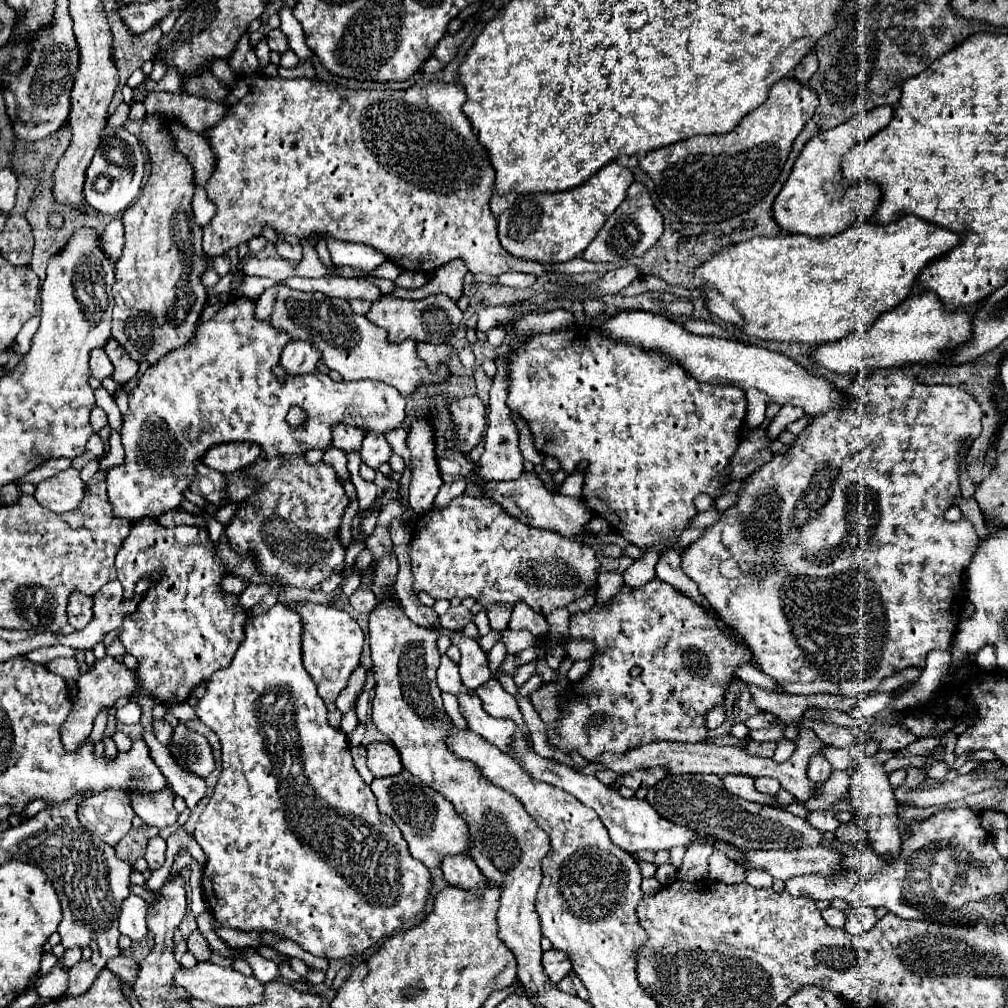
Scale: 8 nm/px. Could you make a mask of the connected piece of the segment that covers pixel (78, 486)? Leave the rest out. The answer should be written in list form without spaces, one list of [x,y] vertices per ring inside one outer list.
[[[69,468],[37,484],[35,498],[41,506],[61,514],[61,512],[75,510],[83,498],[83,492],[85,492],[85,484],[79,478],[79,472],[75,468]]]

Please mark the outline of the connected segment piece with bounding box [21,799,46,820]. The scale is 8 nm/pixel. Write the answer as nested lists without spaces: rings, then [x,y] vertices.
[[[36,799],[25,807],[25,810],[21,813],[21,816],[23,816],[23,820],[29,819],[44,808],[46,808],[46,801],[42,799]]]

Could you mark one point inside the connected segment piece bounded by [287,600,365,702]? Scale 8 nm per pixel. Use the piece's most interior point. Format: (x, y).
(331, 641)

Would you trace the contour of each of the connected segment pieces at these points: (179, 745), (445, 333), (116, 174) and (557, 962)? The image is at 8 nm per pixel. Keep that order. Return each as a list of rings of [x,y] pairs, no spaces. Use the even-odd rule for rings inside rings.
[[[185,724],[175,726],[167,748],[181,768],[199,778],[207,778],[215,768],[215,758],[207,738],[195,730],[189,730]]]
[[[445,294],[429,296],[423,300],[403,300],[395,296],[383,296],[373,302],[371,310],[367,312],[367,320],[379,328],[385,328],[393,342],[403,342],[405,338],[413,338],[413,340],[431,342],[431,344],[445,344],[459,328],[463,320],[463,312]]]
[[[119,128],[111,134],[105,134],[101,138],[101,144],[99,144],[95,156],[93,156],[93,162],[89,164],[89,168],[85,172],[85,186],[83,186],[85,200],[99,214],[117,216],[119,212],[127,210],[131,206],[131,202],[137,200],[137,196],[141,192],[143,174],[145,174],[145,156],[143,156],[143,150],[141,150],[141,144],[139,144],[137,136],[133,136],[125,128]],[[99,176],[109,176],[111,178],[111,184],[105,192],[95,190],[95,180]]]
[[[553,948],[549,952],[543,952],[543,968],[545,968],[549,980],[553,980],[557,984],[573,970],[573,964],[571,964],[571,958],[567,956],[567,952]]]

